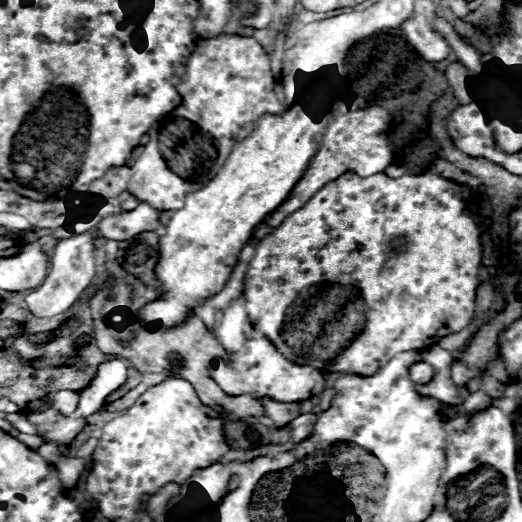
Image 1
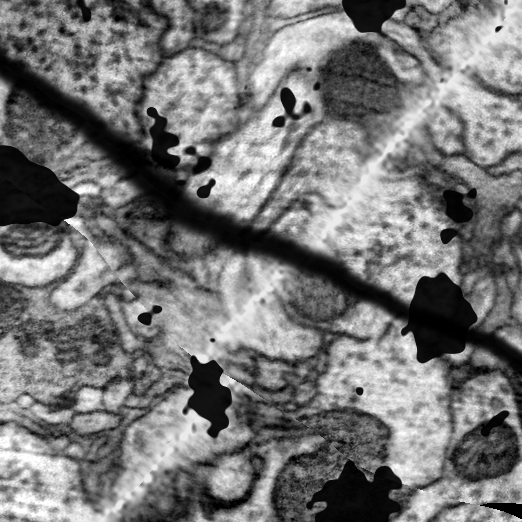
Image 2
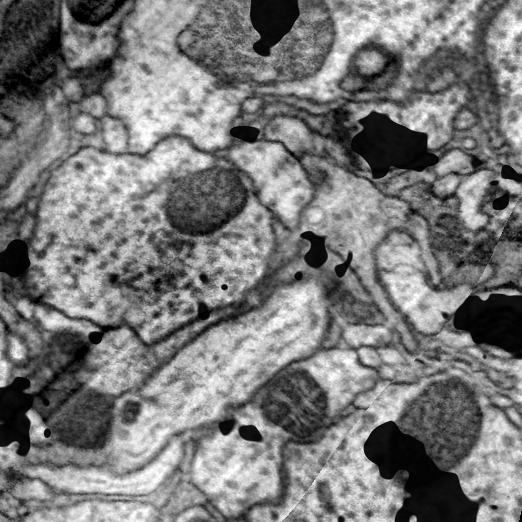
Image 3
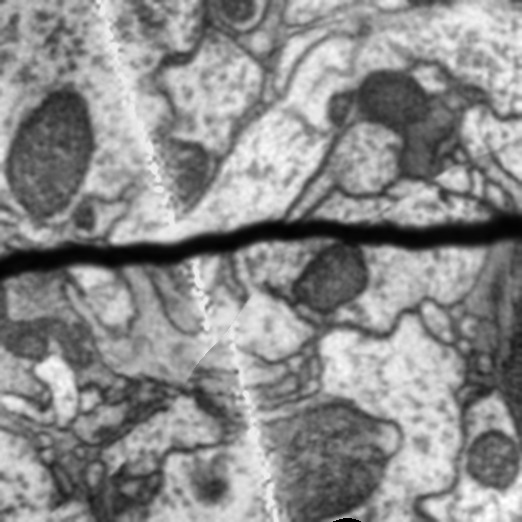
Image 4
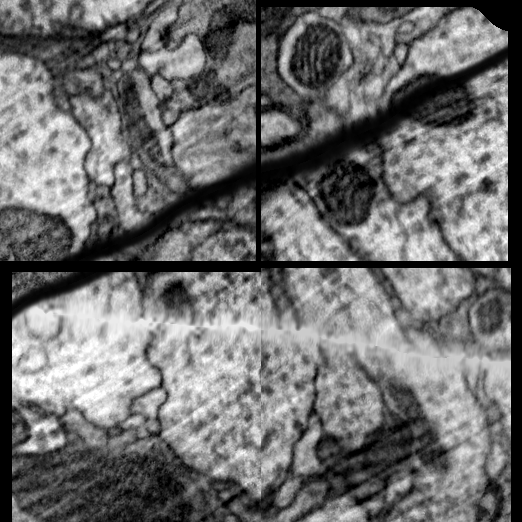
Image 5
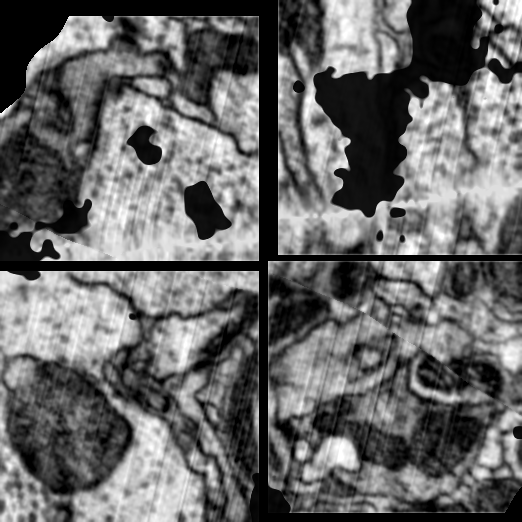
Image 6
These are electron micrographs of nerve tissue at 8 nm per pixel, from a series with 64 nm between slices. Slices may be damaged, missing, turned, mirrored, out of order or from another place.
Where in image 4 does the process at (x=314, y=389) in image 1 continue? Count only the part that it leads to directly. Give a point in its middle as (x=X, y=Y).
(x=267, y=324)

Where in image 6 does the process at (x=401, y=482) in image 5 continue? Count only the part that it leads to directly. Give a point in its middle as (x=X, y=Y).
(x=231, y=26)

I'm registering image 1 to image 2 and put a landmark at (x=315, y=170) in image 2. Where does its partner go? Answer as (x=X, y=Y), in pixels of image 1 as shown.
(x=350, y=150)

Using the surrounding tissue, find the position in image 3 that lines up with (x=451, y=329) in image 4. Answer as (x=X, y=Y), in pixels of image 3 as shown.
(x=100, y=129)

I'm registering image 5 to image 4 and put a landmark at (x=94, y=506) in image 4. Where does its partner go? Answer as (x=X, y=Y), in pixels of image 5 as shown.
(x=50, y=39)

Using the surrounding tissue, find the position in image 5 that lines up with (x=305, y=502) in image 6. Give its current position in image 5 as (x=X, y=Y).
(x=126, y=42)

